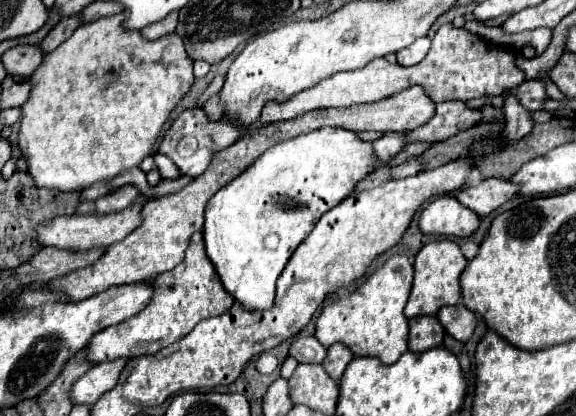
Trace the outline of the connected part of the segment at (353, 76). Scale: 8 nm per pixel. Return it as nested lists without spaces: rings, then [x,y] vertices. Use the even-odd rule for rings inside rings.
[[[444,24],[432,38],[432,48],[426,58],[416,66],[403,67],[398,63],[386,62],[386,58],[376,58],[368,62],[364,68],[336,72],[330,78],[322,80],[320,84],[292,96],[284,104],[270,102],[262,110],[260,122],[250,128],[264,126],[266,122],[288,120],[308,110],[318,108],[338,108],[338,106],[352,106],[362,102],[376,102],[388,98],[408,86],[422,86],[432,102],[446,102],[446,100],[470,100],[482,96],[502,96],[506,90],[516,88],[524,82],[522,70],[514,64],[514,50],[512,48],[498,48],[488,40],[466,32],[464,28],[454,28],[452,24]]]

